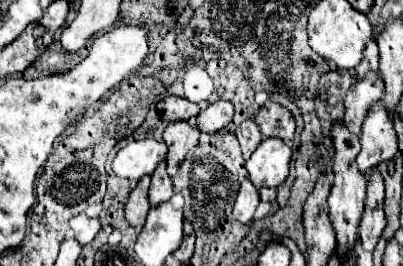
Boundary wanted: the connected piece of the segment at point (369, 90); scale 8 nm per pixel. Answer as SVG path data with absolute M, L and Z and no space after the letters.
M369 71L345 95L345 127L351 133L361 135L361 125L365 121L365 113L369 113L369 105L381 101L381 97L383 97L381 77L375 71Z

